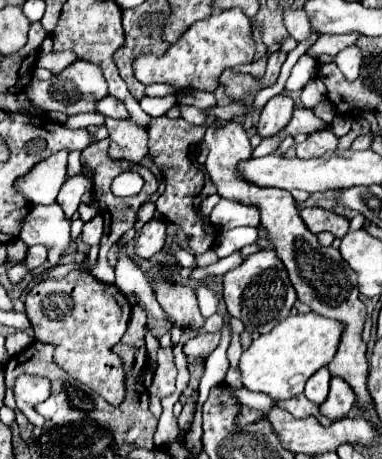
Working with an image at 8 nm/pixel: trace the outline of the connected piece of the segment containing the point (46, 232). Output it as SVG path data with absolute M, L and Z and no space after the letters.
M58 202L52 206L30 206L18 238L26 246L44 244L48 248L48 262L56 266L72 242L70 224L72 220L64 216Z

